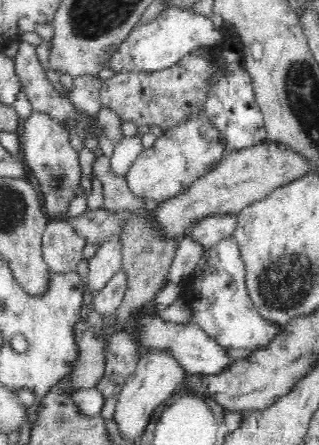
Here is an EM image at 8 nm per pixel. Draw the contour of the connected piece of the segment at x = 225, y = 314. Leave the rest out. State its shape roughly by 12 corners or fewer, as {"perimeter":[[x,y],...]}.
{"perimeter":[[234,235],[204,250],[181,286],[192,321],[223,348],[283,331],[246,289]]}

